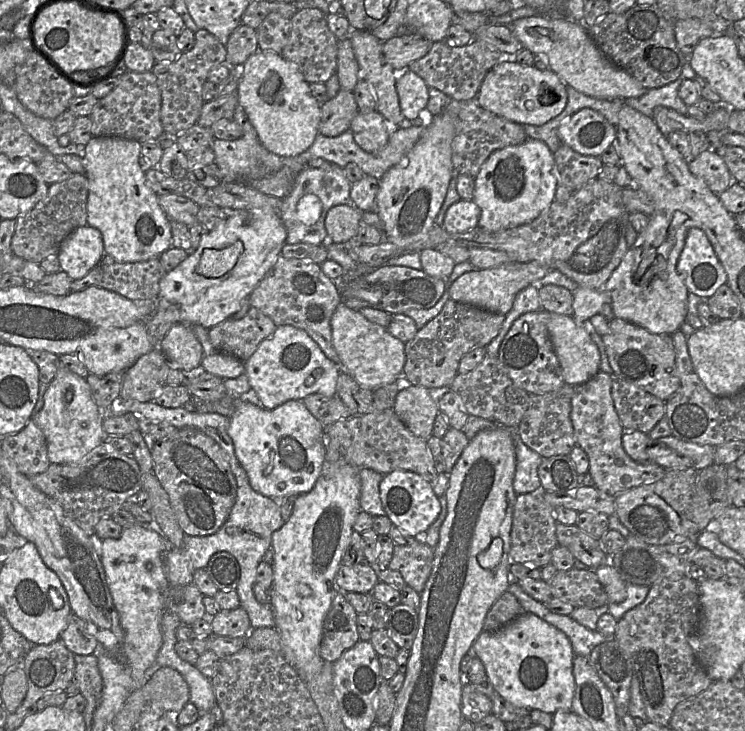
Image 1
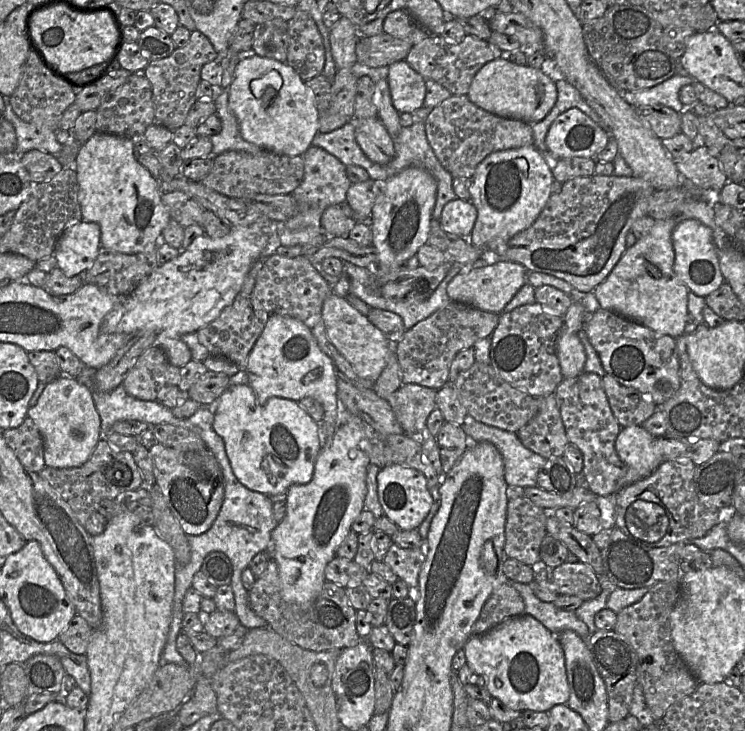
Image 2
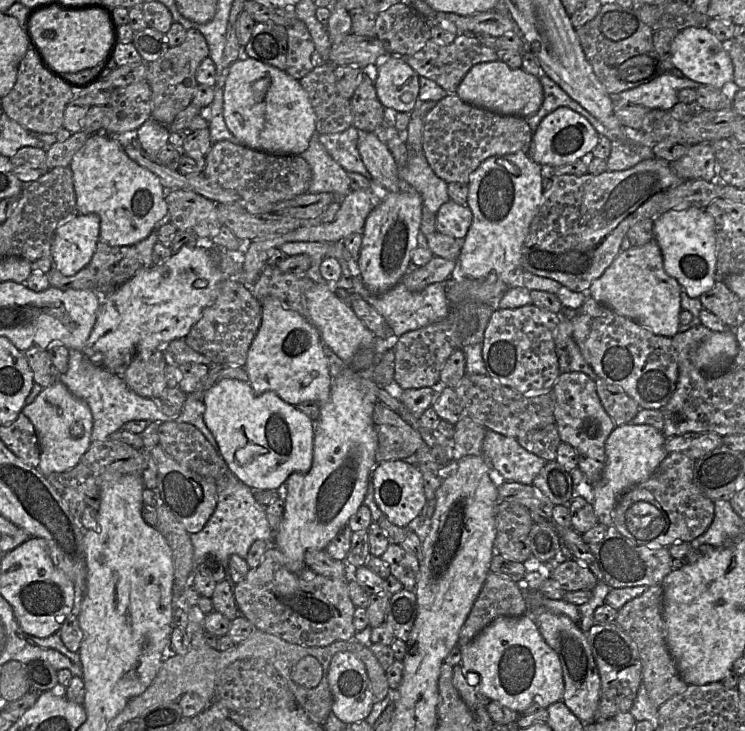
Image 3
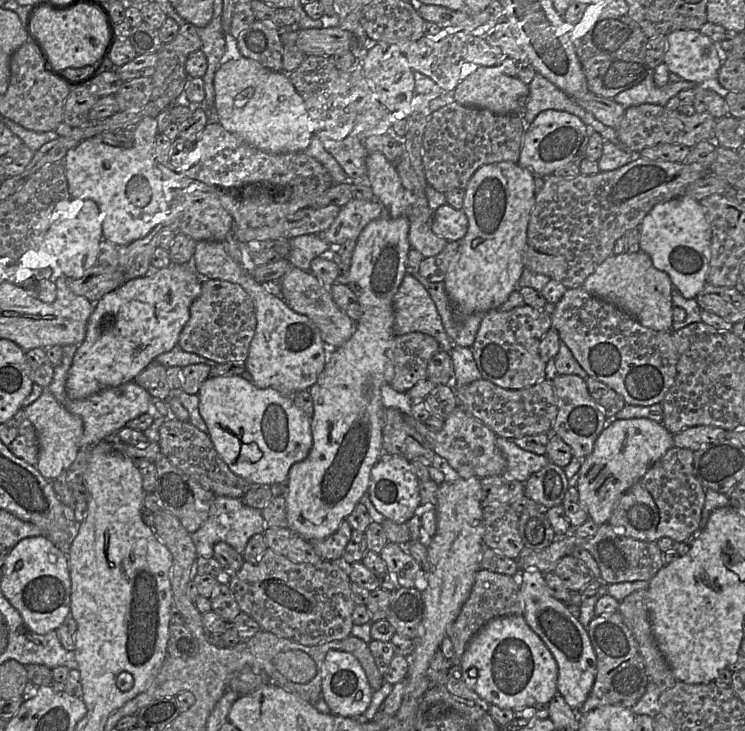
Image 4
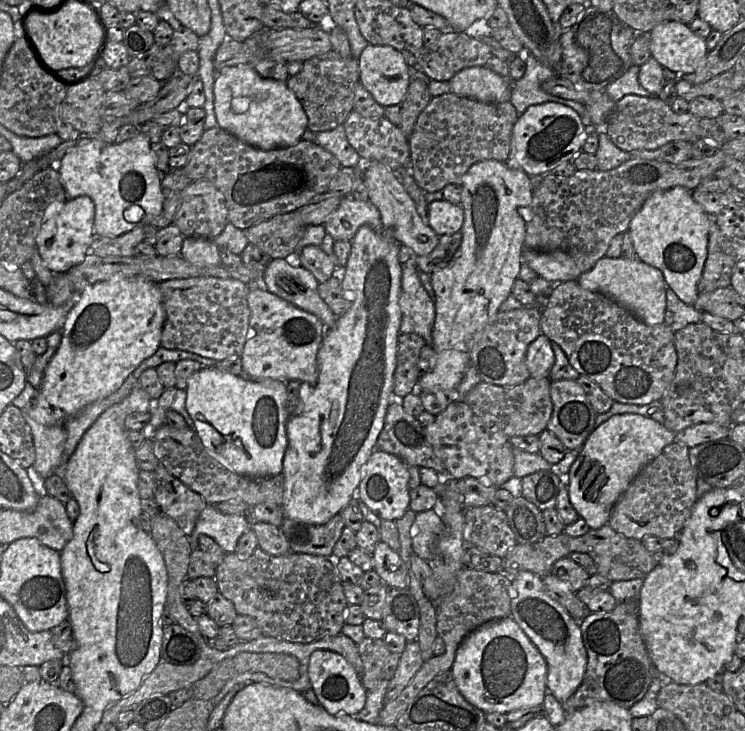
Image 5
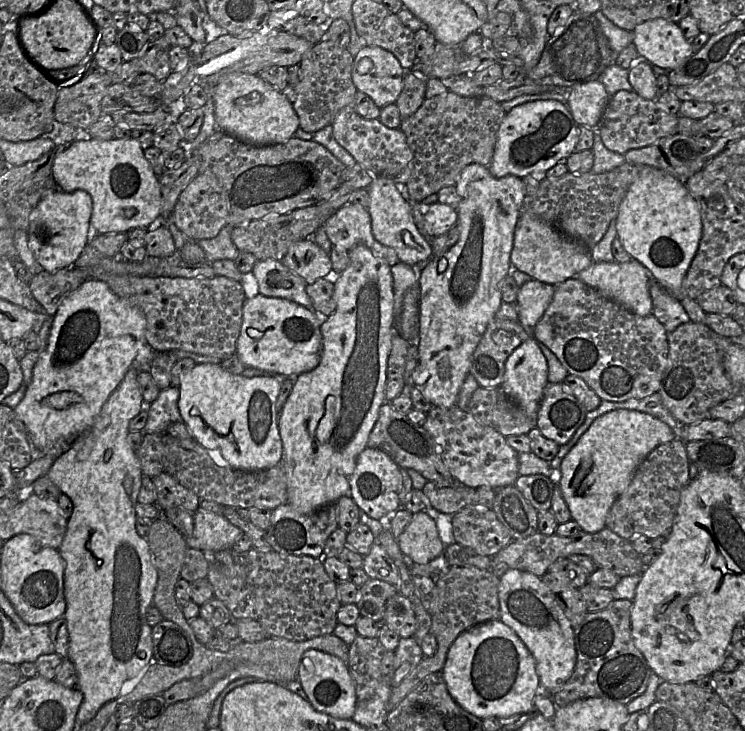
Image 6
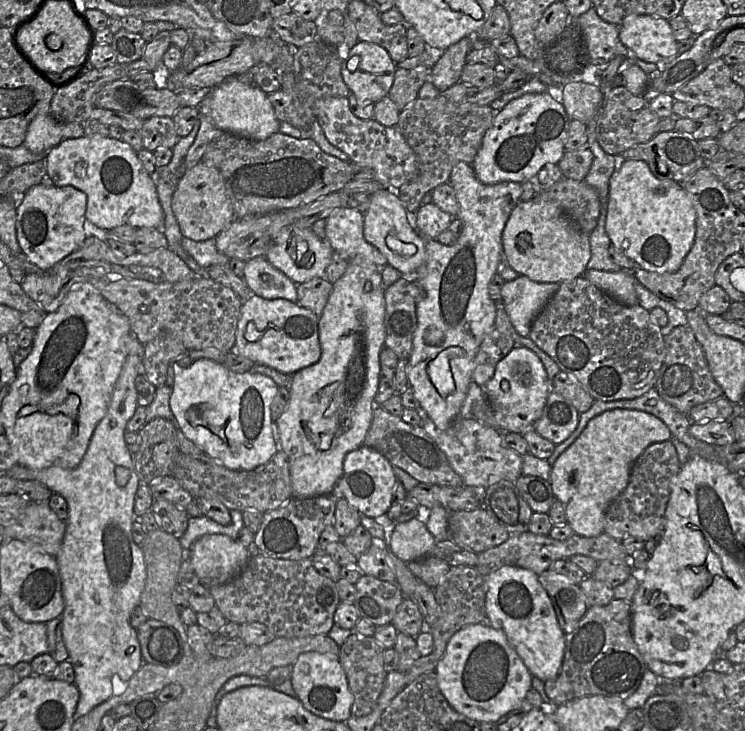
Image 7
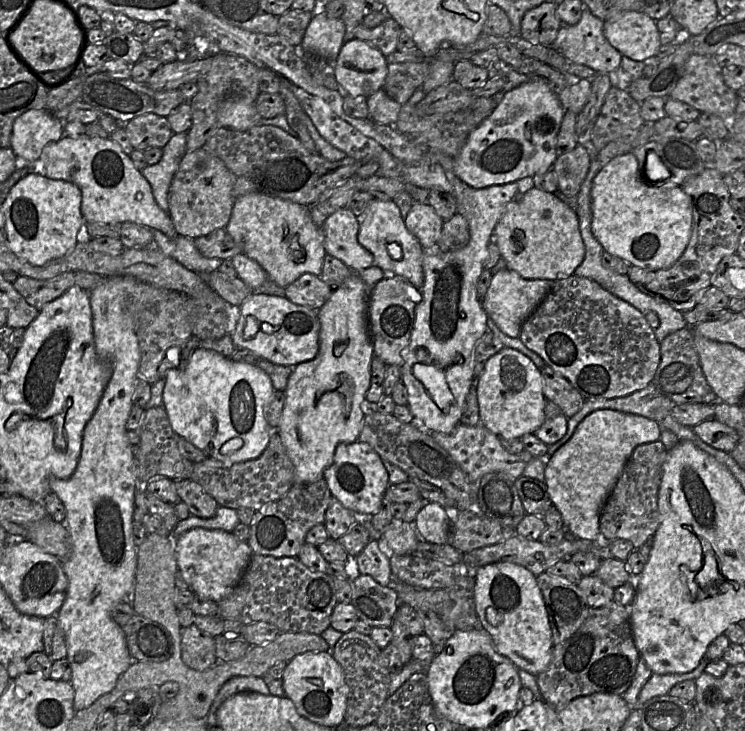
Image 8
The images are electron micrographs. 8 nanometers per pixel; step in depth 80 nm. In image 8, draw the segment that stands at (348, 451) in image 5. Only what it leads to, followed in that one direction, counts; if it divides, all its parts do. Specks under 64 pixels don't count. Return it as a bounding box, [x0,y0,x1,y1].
[278,272,373,482]

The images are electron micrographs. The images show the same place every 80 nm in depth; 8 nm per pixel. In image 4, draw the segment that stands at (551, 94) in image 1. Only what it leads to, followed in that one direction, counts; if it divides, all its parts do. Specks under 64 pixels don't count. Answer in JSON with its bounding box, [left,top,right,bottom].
[446,66,529,115]

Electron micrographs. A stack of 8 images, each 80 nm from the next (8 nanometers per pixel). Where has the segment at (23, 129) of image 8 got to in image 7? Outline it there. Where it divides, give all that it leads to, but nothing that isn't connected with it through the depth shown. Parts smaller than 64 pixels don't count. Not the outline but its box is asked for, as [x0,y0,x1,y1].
[23,115,62,153]

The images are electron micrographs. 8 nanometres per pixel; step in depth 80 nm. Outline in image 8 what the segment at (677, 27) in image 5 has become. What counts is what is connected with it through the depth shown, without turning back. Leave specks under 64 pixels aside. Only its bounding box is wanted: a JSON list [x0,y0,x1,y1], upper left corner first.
[604,11,662,61]

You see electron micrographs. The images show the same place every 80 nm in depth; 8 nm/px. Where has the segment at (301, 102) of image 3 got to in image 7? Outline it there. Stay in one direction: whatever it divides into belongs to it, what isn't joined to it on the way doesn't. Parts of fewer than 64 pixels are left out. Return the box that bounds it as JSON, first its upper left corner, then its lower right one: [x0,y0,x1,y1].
[210,75,280,140]

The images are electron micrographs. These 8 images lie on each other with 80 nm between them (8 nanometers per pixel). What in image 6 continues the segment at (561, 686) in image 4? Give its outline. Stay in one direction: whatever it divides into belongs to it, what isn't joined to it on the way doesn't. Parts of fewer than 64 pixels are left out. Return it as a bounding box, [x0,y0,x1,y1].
[498,569,576,694]

